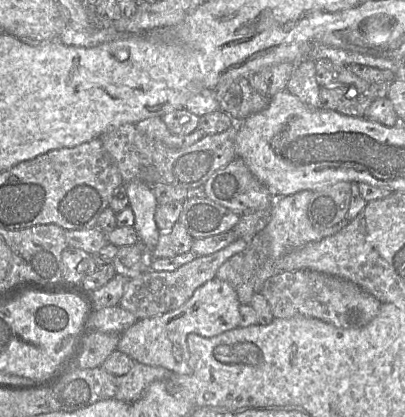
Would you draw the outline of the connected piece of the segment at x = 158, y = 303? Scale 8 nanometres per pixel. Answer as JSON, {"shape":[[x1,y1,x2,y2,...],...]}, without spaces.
{"shape":[[237,238,220,251,208,256,197,257,175,271,146,270,139,276,127,281,119,305,134,314,138,320,156,317,178,309,192,297,198,287,215,278,217,270,224,262,243,251,247,245,246,240]]}

